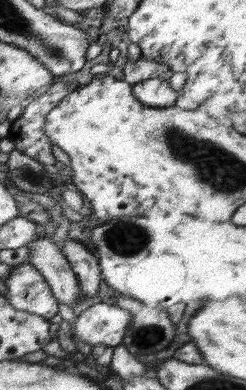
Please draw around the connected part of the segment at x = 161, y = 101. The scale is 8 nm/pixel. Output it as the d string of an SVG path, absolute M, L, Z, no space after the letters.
M154 78L135 83L128 88L134 97L150 107L170 107L178 99L177 91L170 87L168 80Z

